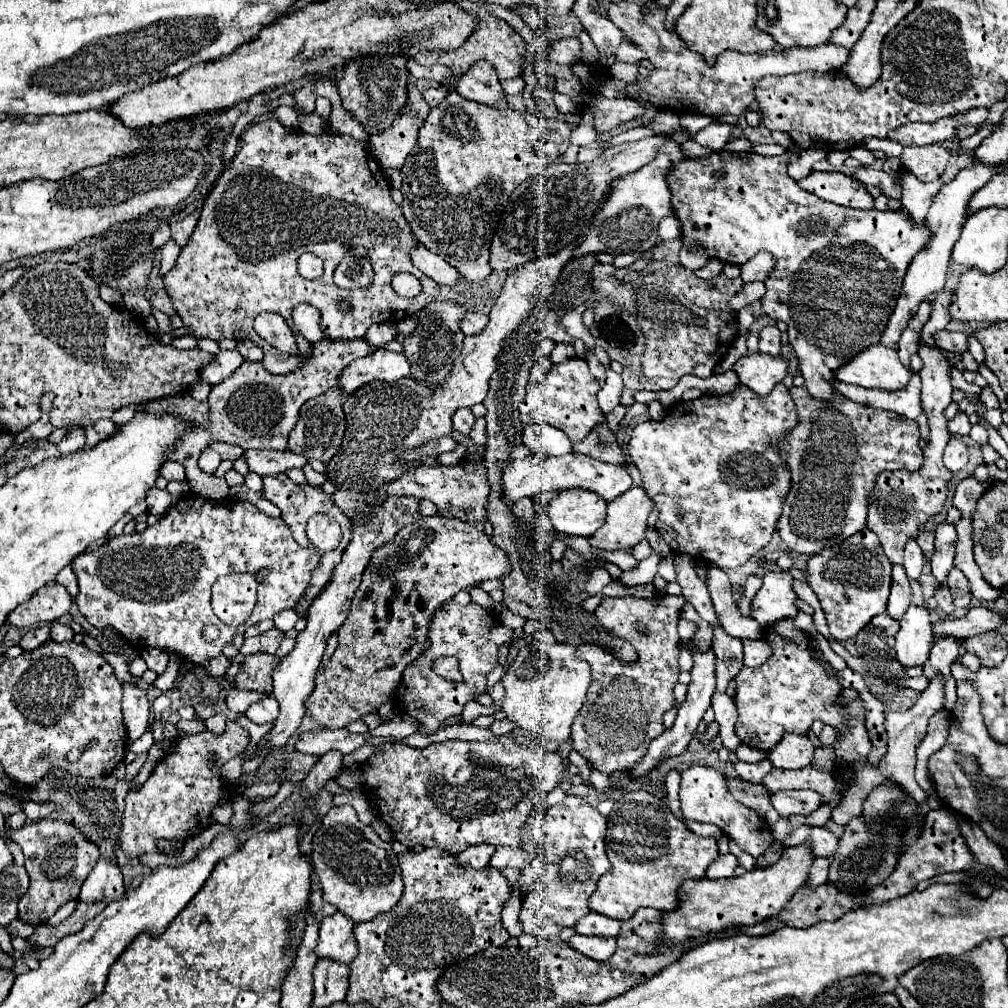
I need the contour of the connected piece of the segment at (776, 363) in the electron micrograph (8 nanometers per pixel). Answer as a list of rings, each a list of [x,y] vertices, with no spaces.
[[[747,354],[731,368],[737,372],[739,382],[759,396],[765,396],[787,376],[787,360],[781,356],[773,358],[767,354]]]

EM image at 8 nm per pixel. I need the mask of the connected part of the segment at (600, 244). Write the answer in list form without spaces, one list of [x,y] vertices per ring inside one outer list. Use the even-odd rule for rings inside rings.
[[[657,154],[657,158],[635,170],[633,174],[625,174],[615,178],[609,184],[609,192],[597,210],[587,236],[573,250],[573,258],[591,254],[591,252],[607,252],[607,254],[631,254],[631,252],[647,252],[653,248],[653,238],[657,236],[659,220],[673,212],[671,208],[671,192],[665,182],[665,174],[671,166],[669,154]]]

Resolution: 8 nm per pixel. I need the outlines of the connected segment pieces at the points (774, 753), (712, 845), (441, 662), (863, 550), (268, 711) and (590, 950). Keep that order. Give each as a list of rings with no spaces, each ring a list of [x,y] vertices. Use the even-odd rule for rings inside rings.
[[[785,734],[785,738],[781,738],[781,742],[767,752],[767,758],[773,762],[775,768],[795,770],[811,764],[813,752],[815,746],[807,736]]]
[[[635,790],[623,794],[611,814],[607,816],[607,838],[605,838],[605,852],[611,862],[609,874],[601,876],[597,882],[597,890],[589,896],[589,908],[597,914],[615,918],[615,920],[629,920],[639,908],[655,908],[655,910],[673,910],[677,908],[677,890],[683,880],[687,878],[703,878],[707,866],[717,858],[717,842],[715,838],[701,838],[687,830],[687,826],[677,820],[671,810],[663,804],[663,800],[655,798],[645,790]]]
[[[440,657],[433,664],[433,670],[443,678],[462,682],[462,676],[459,671],[458,660],[455,657]]]
[[[863,528],[841,544],[811,556],[803,572],[807,584],[821,602],[831,638],[835,638],[837,642],[853,638],[865,624],[871,622],[873,616],[885,612],[887,608],[891,562],[885,558],[879,538],[869,528]]]
[[[267,696],[267,698],[251,704],[249,710],[245,712],[245,716],[255,724],[273,724],[277,720],[277,712],[279,712],[277,700],[273,696]]]
[[[575,934],[573,938],[567,940],[567,944],[571,948],[575,948],[577,952],[585,954],[591,960],[601,960],[605,962],[617,948],[615,938],[601,938],[601,936],[579,936]]]

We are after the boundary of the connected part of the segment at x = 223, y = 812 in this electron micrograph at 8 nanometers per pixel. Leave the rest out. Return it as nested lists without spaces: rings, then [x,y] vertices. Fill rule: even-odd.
[[[226,804],[216,806],[212,814],[217,823],[228,824],[230,822],[231,816],[233,815],[233,810],[229,804]]]

